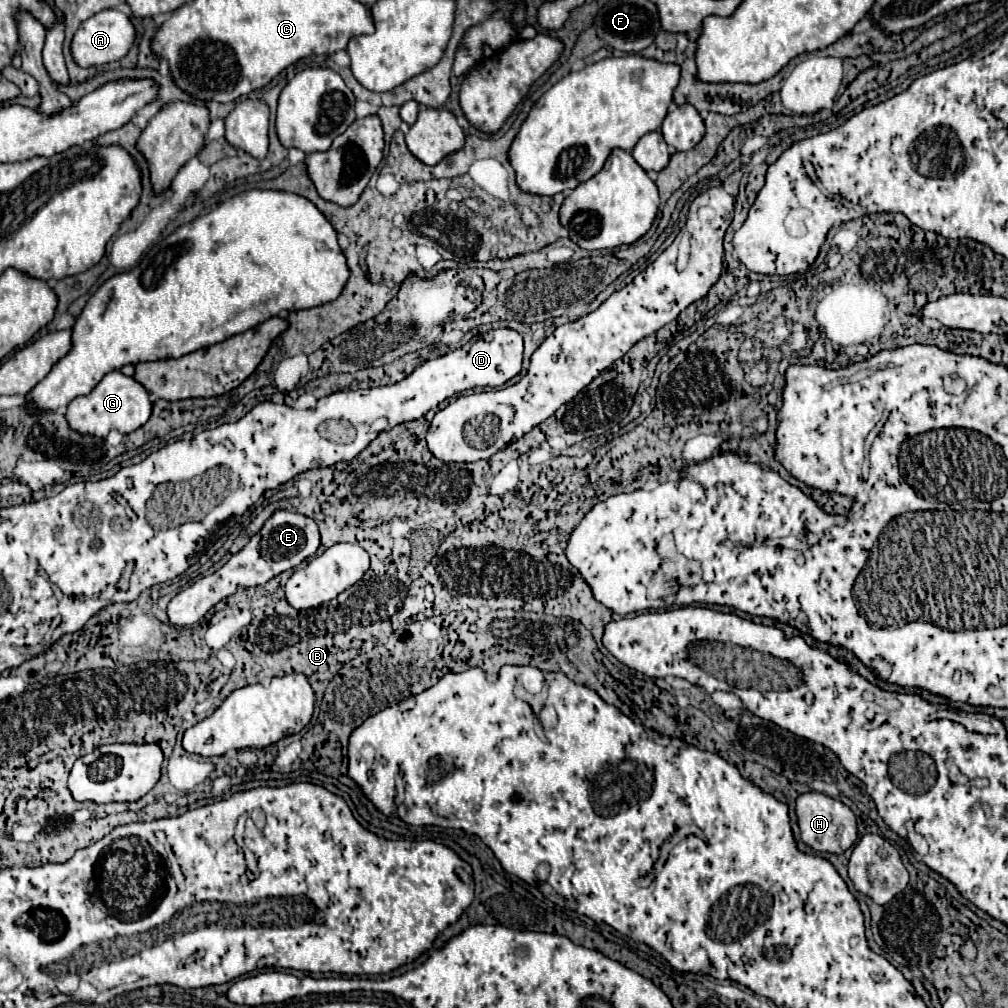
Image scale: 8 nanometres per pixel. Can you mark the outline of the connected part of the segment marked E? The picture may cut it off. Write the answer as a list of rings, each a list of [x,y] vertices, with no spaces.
[[[277,510],[269,516],[269,520],[263,524],[263,528],[249,538],[243,550],[233,554],[227,564],[223,564],[219,570],[215,570],[209,576],[203,576],[189,588],[181,590],[175,594],[167,606],[167,616],[169,622],[175,626],[191,626],[199,622],[209,608],[213,608],[217,602],[223,598],[231,596],[237,592],[237,588],[251,588],[251,586],[261,586],[269,582],[273,576],[291,570],[299,566],[303,560],[315,554],[319,548],[319,530],[317,524],[303,514],[289,512],[289,510]]]

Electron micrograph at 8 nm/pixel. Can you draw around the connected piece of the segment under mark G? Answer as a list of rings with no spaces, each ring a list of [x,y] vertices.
[[[119,370],[109,372],[103,376],[103,380],[91,390],[87,396],[79,396],[69,402],[65,418],[69,420],[69,426],[75,432],[97,436],[97,438],[107,438],[107,434],[115,428],[121,434],[129,434],[137,428],[141,428],[149,416],[151,416],[151,400],[147,390],[129,376],[123,376]]]

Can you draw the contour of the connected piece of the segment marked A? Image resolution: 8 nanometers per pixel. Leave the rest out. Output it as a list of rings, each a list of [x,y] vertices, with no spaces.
[[[107,8],[105,12],[97,12],[89,20],[85,20],[85,24],[81,24],[81,28],[73,36],[71,50],[73,50],[75,62],[83,68],[89,68],[89,66],[99,66],[99,64],[121,60],[129,52],[133,40],[135,40],[135,26],[129,20],[129,16],[125,16],[119,10]]]

